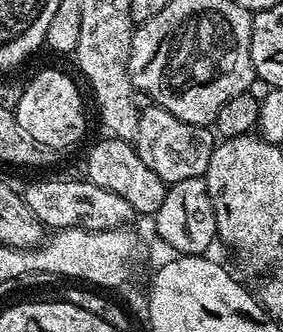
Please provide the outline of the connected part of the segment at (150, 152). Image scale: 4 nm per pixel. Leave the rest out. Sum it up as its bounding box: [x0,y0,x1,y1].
[134,104,214,184]

